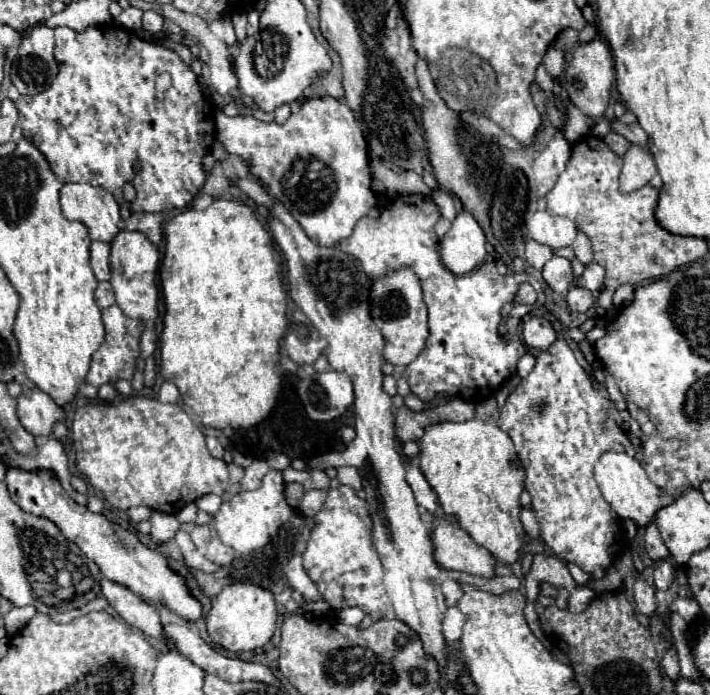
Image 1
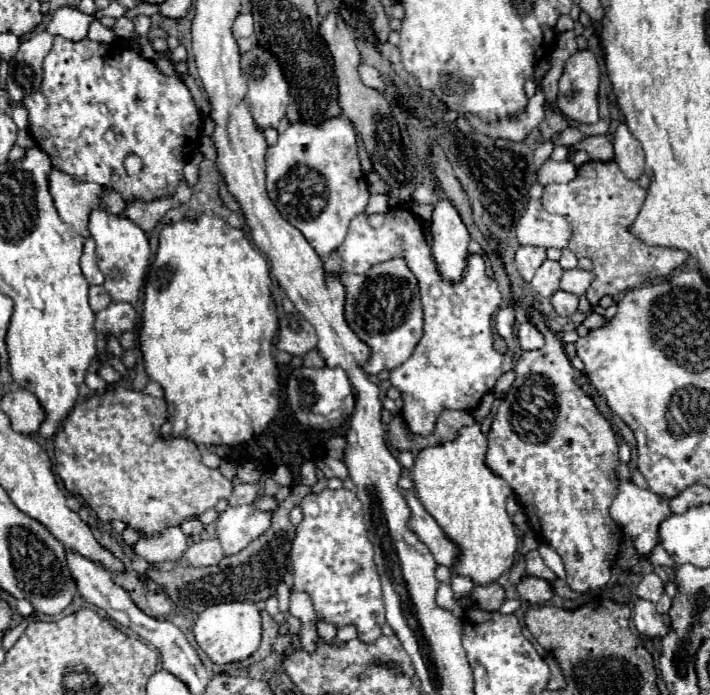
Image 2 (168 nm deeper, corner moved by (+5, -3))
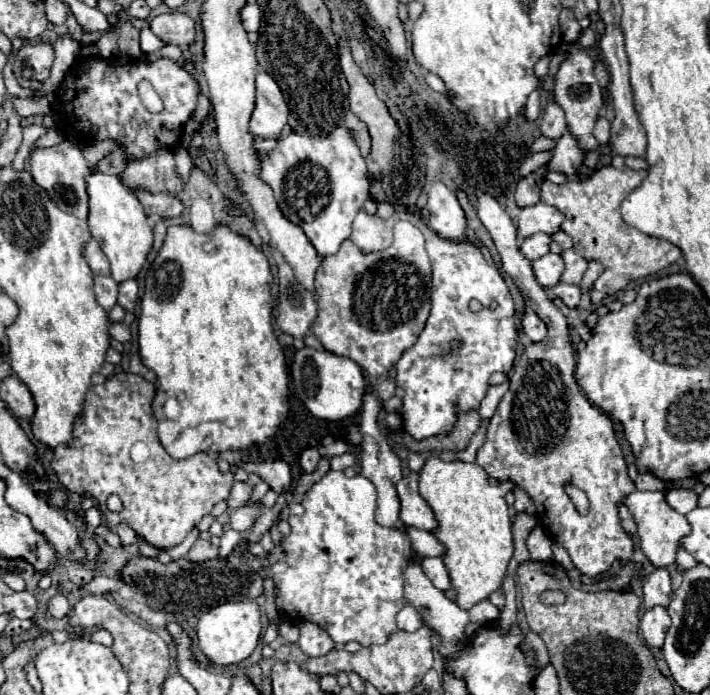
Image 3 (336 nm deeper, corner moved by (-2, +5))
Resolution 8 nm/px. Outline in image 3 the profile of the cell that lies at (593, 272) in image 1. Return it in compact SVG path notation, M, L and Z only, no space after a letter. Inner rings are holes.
M563 250L561 252L561 258L565 262L565 272L561 276L561 282L567 282L567 284L579 284L585 270L587 270L587 260L581 258L579 254L575 254L573 250Z

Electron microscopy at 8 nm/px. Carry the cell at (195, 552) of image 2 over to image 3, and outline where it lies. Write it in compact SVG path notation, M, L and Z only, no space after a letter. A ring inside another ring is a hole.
M197 538L197 542L193 544L193 548L187 554L187 560L191 560L191 562L205 562L205 560L213 560L217 556L219 556L219 548L217 546L213 546L205 538Z

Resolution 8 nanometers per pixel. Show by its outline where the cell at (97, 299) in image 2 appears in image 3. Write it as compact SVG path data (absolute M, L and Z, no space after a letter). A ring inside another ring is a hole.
M95 276L95 296L103 310L111 310L117 304L117 282L111 276Z

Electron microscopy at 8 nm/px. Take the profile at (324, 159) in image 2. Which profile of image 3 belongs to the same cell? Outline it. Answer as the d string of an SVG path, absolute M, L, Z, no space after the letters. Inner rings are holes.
M339 126L333 130L329 136L299 136L299 134L289 134L285 140L281 140L275 150L271 150L263 160L261 160L261 180L271 186L273 196L277 200L279 210L287 220L297 224L317 254L321 258L331 256L339 250L341 242L351 236L351 222L361 210L363 202L369 198L369 172L363 156L359 154L359 148L351 136L351 132L345 126Z

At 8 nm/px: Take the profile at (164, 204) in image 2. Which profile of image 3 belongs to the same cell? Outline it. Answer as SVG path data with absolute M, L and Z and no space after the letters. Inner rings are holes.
M169 148L151 152L151 156L143 156L139 160L129 160L123 180L131 188L143 188L149 192L177 194L183 190L183 182L175 172L173 152Z

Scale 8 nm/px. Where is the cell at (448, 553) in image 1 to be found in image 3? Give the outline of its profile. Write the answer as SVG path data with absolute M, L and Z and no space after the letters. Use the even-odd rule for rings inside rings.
M411 472L409 476L397 482L397 494L401 500L399 518L405 526L415 526L415 528L431 532L437 526L437 520L431 508L427 506L427 502L421 498L417 490L417 482L419 482L419 474L415 472Z

